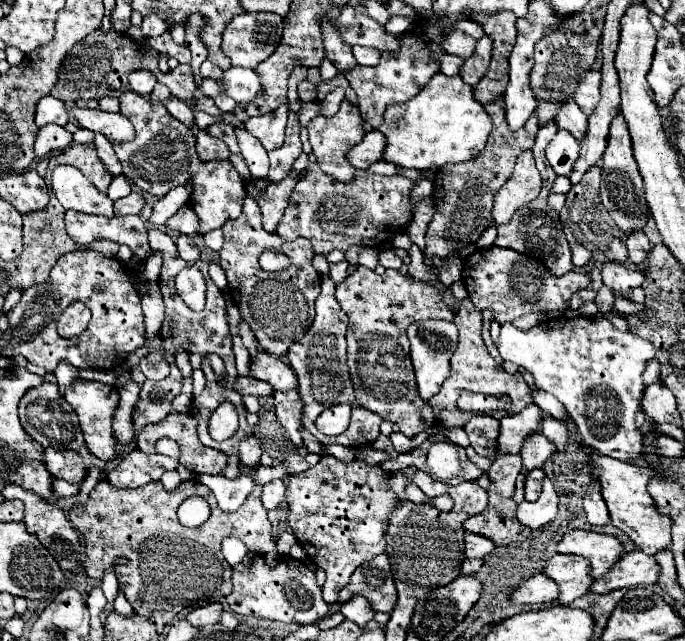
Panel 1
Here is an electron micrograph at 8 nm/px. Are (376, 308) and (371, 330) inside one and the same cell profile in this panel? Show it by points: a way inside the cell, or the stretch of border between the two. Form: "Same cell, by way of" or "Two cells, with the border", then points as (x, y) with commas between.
Same cell, by way of (370, 324)

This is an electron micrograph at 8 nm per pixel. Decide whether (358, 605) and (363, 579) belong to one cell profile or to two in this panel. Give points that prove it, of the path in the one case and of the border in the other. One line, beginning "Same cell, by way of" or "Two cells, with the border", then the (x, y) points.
Two cells, with the border (340, 605), (347, 603), (352, 597), (354, 597), (355, 594), (362, 594), (370, 602), (372, 609), (377, 612)

